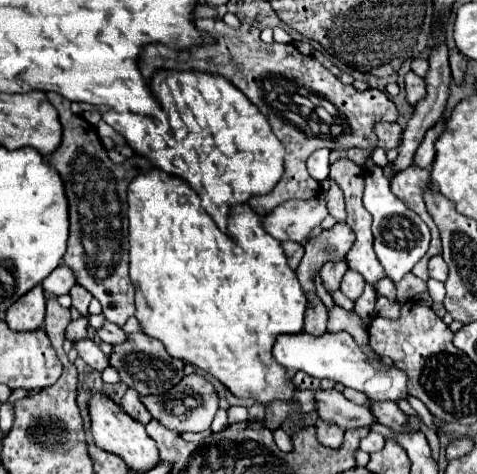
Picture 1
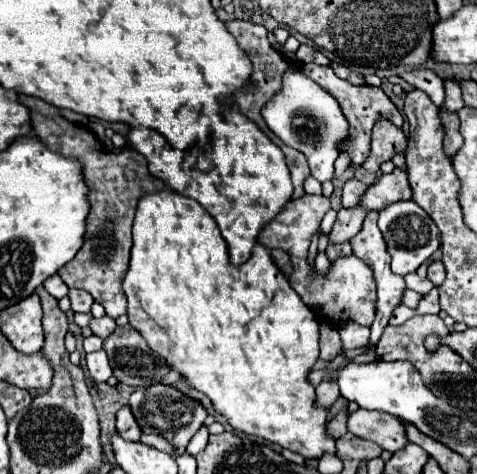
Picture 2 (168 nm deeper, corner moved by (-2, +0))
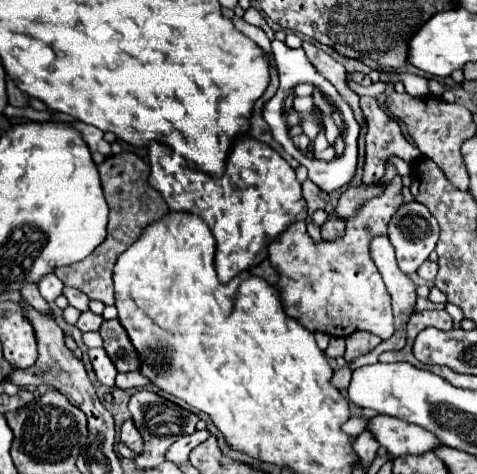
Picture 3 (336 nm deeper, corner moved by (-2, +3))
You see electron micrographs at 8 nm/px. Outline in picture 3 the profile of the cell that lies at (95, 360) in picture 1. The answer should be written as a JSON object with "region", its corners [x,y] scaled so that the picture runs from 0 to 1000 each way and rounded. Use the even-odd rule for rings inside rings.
{"region":[[[199,734],[199,738],[187,738],[187,755],[191,755],[191,768],[195,768],[195,781],[203,789],[203,802],[216,810],[216,814],[229,814],[237,819],[241,814],[241,772],[237,764],[229,759],[224,743],[216,734]]]}

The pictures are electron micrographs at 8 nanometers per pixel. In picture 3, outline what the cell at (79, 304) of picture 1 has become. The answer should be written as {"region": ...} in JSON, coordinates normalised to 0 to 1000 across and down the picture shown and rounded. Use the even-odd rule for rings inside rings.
{"region":[[[136,608],[136,612],[132,612],[132,624],[140,624],[140,633],[145,633],[145,641],[149,641],[153,650],[161,650],[161,654],[170,654],[170,658],[182,654],[187,629],[182,629],[174,616],[166,616],[166,612],[157,612],[157,608]]]}

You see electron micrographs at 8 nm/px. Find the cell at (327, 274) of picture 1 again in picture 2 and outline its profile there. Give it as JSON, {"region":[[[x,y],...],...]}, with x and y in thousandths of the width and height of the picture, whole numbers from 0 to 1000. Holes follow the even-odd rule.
{"region":[[[690,513],[686,517],[686,542],[690,551],[702,551],[706,542],[732,538],[736,534],[736,517],[732,513]]]}

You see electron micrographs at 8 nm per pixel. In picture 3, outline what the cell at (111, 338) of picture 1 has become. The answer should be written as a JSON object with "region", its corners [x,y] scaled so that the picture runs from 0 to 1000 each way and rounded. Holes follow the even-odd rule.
{"region":[[[182,654],[182,658],[174,658],[174,662],[166,667],[166,675],[161,675],[157,688],[161,688],[170,700],[187,700],[187,696],[208,696],[212,684],[216,684],[216,671],[203,667],[203,662],[195,662],[191,654]]]}

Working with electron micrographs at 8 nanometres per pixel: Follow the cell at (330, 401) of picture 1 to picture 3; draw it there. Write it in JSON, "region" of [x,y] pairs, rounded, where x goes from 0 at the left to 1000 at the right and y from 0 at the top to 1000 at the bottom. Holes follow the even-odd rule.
{"region":[[[807,873],[774,882],[769,907],[828,966],[849,958],[887,958],[925,937],[904,911],[887,907],[883,899],[866,899],[857,890],[841,890],[836,882],[816,882]]]}

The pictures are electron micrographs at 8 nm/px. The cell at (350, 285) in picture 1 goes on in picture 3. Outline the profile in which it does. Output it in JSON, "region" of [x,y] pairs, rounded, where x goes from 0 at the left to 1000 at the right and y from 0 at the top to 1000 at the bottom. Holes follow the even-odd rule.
{"region":[[[828,371],[807,405],[753,443],[748,456],[732,460],[727,489],[719,502],[698,511],[660,515],[639,481],[639,468],[614,468],[560,527],[568,557],[589,578],[581,608],[589,612],[597,658],[627,675],[652,700],[681,700],[690,709],[732,709],[748,696],[769,696],[795,713],[820,713],[824,662],[820,629],[799,591],[790,561],[774,540],[774,502],[786,494],[811,494],[816,460],[841,435],[841,371]]]}

